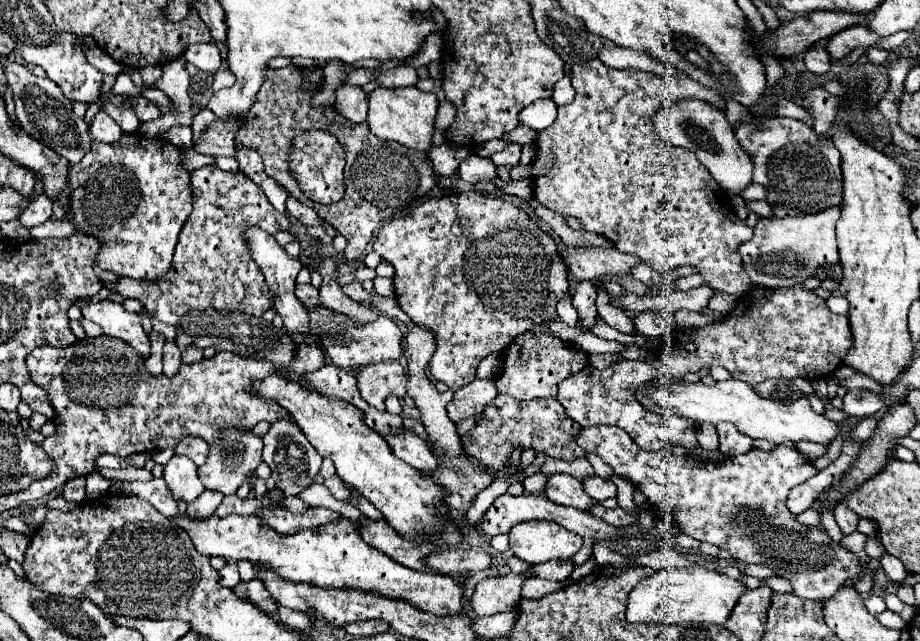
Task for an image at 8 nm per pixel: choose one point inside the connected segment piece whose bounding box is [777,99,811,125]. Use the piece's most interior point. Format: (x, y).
(788, 108)

